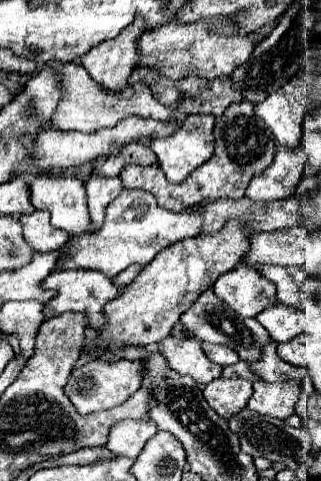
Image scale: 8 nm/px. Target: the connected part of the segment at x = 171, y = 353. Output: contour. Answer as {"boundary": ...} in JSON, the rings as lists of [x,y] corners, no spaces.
{"boundary":[[[168,334],[160,344],[162,354],[166,354],[166,360],[170,366],[174,366],[180,374],[190,374],[198,384],[208,384],[214,378],[220,376],[222,366],[214,364],[202,350],[202,340],[196,336],[186,334]]]}

